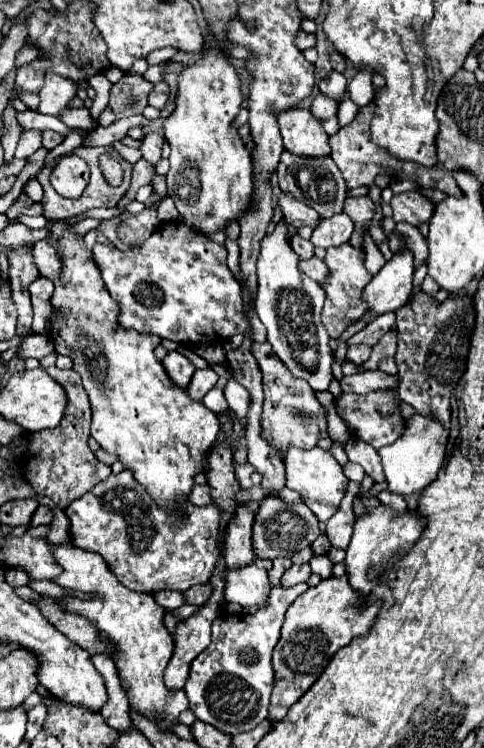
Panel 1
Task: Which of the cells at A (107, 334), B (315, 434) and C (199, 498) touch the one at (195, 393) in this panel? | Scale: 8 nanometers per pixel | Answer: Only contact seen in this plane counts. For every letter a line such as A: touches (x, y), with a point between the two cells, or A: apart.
A: touches (191, 397)
B: apart
C: apart

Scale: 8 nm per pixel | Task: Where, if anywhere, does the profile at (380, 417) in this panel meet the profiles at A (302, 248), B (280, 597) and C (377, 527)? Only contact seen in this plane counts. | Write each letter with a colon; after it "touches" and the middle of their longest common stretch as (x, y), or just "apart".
A: apart
B: apart
C: apart

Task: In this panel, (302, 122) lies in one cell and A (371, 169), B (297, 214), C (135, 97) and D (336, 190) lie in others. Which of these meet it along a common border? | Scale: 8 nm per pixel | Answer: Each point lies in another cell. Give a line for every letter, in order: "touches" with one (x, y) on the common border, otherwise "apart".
A: touches (329, 145)
B: apart
C: apart
D: touches (304, 154)

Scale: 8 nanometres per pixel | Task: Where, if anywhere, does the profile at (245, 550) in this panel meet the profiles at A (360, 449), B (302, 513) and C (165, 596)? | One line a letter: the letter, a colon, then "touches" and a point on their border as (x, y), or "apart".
A: apart
B: touches (251, 536)
C: apart

